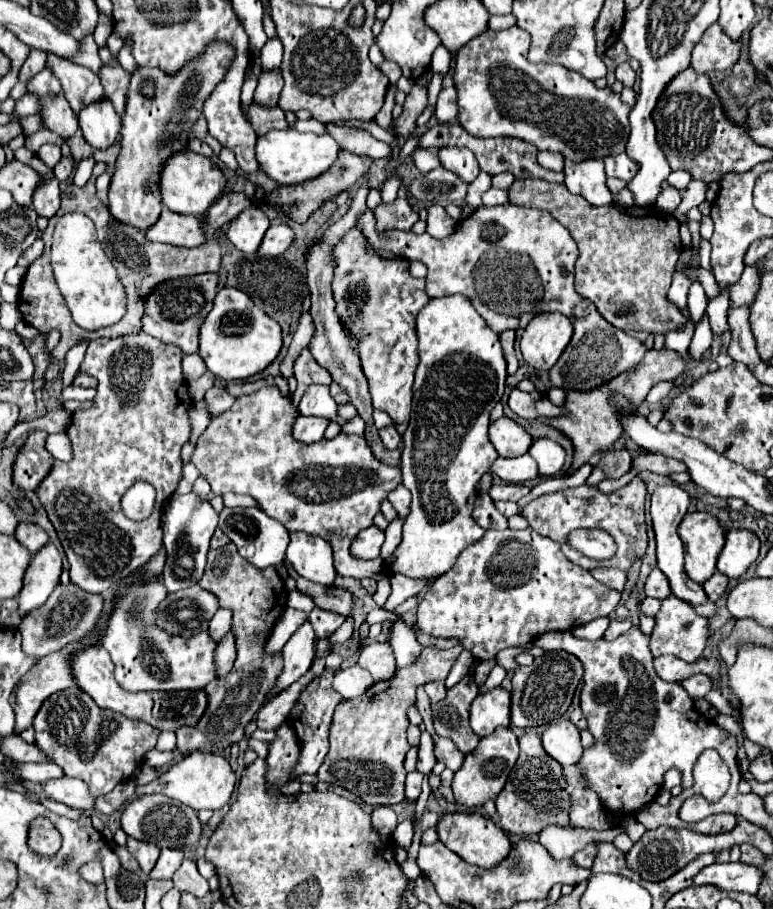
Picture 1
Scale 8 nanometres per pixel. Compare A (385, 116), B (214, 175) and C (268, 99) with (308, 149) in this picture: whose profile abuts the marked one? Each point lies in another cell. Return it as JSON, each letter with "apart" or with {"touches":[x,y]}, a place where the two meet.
{"A":"apart","B":"apart","C":"apart"}

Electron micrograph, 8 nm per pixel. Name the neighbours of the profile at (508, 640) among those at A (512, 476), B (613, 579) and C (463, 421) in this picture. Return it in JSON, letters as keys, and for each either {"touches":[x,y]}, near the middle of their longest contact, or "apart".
{"A":"apart","B":{"touches":[603,583]},"C":{"touches":[457,558]}}

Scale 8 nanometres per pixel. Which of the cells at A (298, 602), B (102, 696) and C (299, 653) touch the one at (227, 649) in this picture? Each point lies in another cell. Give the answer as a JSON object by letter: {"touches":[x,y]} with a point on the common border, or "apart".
{"A":"apart","B":"apart","C":"apart"}

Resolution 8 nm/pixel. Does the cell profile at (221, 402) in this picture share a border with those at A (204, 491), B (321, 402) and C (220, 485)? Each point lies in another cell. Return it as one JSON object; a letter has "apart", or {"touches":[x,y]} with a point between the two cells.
{"A":"apart","B":"apart","C":{"touches":[226,409]}}

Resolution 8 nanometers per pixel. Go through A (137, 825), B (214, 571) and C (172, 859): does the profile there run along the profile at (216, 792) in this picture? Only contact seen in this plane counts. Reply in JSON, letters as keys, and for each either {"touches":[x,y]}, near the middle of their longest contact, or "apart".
{"A":{"touches":[168,797]},"B":{"touches":[203,752]},"C":"apart"}

